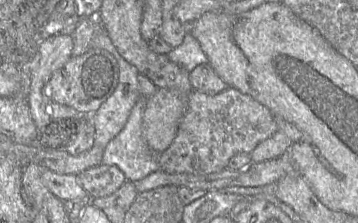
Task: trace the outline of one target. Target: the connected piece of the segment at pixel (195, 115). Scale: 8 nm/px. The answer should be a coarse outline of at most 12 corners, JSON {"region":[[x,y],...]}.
{"region":[[229,86],[192,90],[170,174],[206,175],[277,130],[267,107]]}

